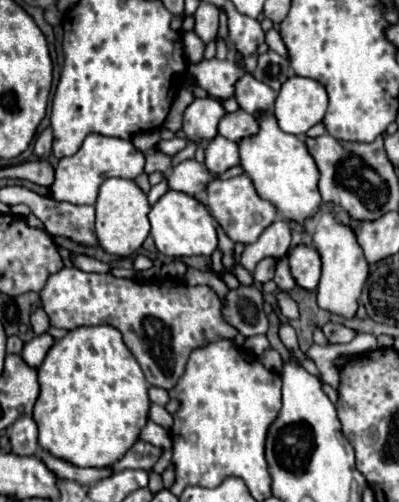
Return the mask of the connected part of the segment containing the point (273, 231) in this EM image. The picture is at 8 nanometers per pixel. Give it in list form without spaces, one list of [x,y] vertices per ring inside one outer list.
[[[275,220],[261,236],[257,242],[247,244],[243,254],[241,254],[241,266],[249,272],[255,270],[255,266],[263,258],[283,258],[287,256],[291,246],[291,228],[287,226],[285,220]]]

